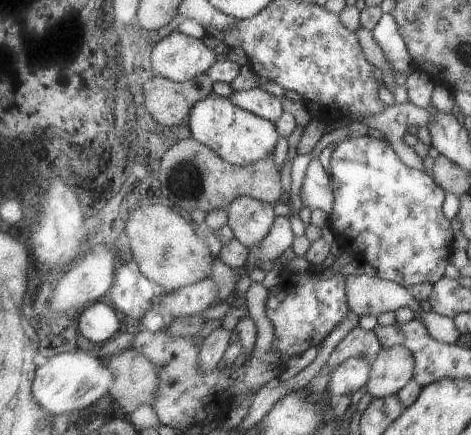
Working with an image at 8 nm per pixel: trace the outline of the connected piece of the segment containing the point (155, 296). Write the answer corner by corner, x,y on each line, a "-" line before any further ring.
135,260
125,262
125,264
120,264
119,262
115,268
117,268
117,270
115,270
117,274
115,274
115,282
113,282
111,288
112,294
110,299
116,310
123,312
131,319
136,318
140,320
143,318
143,314
146,314
153,306
157,306
157,304
161,302
161,298
163,298
165,294
175,292
175,290
167,290
165,286
157,284
157,281
149,280
149,277
146,277
145,273
141,272
139,264
137,264

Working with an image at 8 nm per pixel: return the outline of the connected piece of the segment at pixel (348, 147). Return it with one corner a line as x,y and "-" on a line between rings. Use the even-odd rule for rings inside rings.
365,135
343,139
336,146
330,158
330,176
335,202
327,223
337,234
336,241
346,256
371,264
381,278
406,287
423,282
434,285
445,276
445,268
454,251
455,232
444,211
448,192
437,184
433,175
403,164
388,141

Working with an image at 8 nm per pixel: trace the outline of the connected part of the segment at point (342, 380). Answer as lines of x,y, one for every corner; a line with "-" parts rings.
355,356
339,364
331,374
330,392
337,397
343,394
355,394
369,382
372,363
370,358

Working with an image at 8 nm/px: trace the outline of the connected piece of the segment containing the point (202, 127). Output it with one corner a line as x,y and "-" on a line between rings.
208,96
193,108
188,119
190,136
212,148
229,164
249,166
275,156
281,138
276,123
246,108
235,106
229,98

